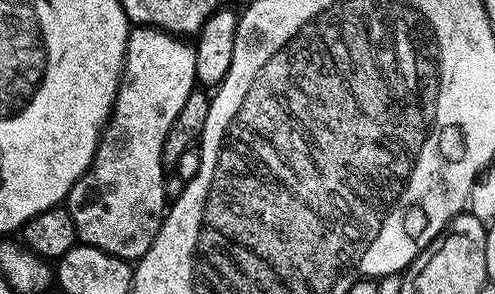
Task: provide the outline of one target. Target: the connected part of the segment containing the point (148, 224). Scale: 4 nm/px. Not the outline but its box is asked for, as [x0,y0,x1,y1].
[68,27,199,261]

